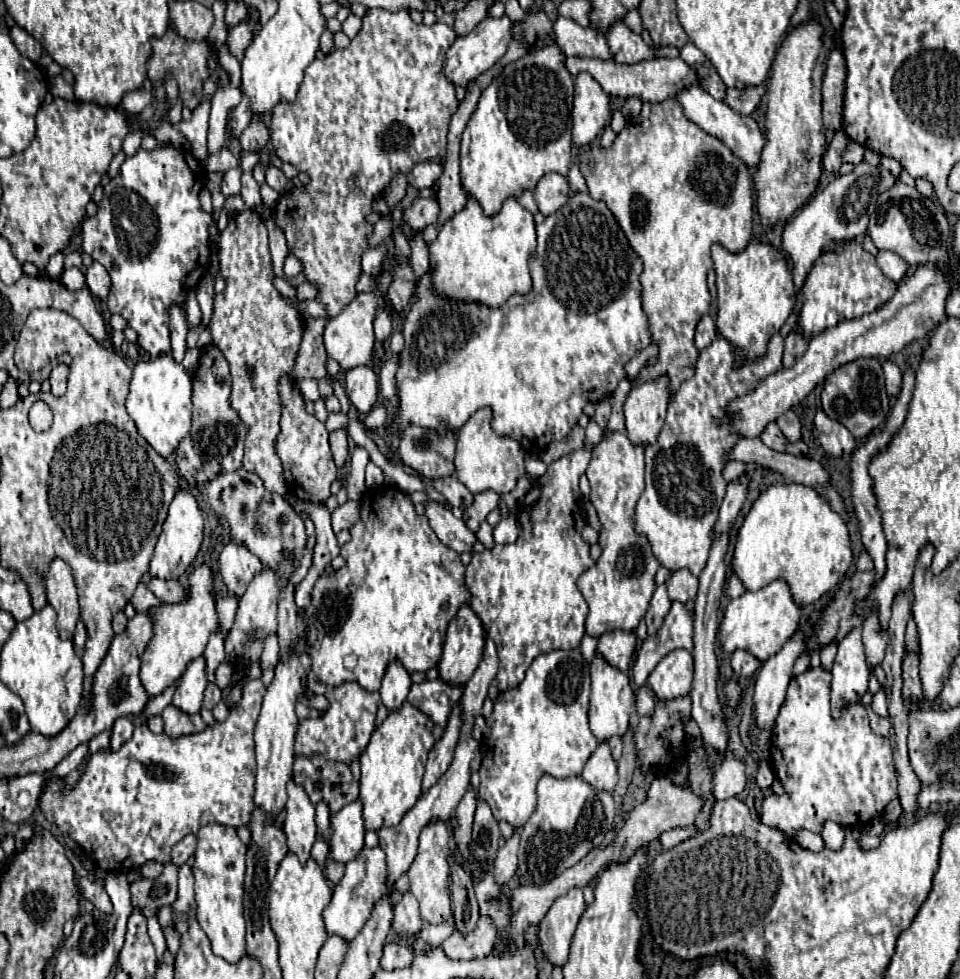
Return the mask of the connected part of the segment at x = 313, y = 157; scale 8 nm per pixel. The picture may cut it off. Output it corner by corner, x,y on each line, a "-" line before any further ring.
367,10
367,14
363,16
363,26
361,26
359,34
351,40
349,48
333,50
325,58
313,60
307,66
307,70
305,70
305,78
303,78
303,82
299,86
295,102
293,104
279,104
275,108
275,112
273,112
269,132
271,132
271,144
273,144
275,154
283,162
289,162
291,166
295,166
299,172
309,174
309,178
311,178
311,182
307,184
305,192
295,188
295,190
283,194
273,212
275,212
277,224
283,228
283,232
287,236
287,246
295,252
295,256
303,264
303,272
307,274
309,280
313,280
313,282
317,282
321,286
321,292
319,292
317,298
327,306
329,316
337,316
341,312
341,308
345,308
357,296
355,294
355,282
357,282
357,278
361,274
359,260
361,260
363,250
367,250
365,236
371,232
371,224
365,222
365,216
371,212
371,202
377,196
383,194
385,186
391,182
391,178
395,174
399,174
399,172
407,174
415,164
431,160
431,158
435,158
435,160
443,160
445,158
447,130
449,130
451,116
455,114
459,102
455,98
455,88
451,88
451,84
447,84
447,78
443,76
441,66
443,66
443,60
445,60
445,52
451,48
453,42
455,42
455,32
453,32
453,28
449,28
443,22
437,22
433,26
425,26
425,24
415,24
411,20
409,12
395,12
395,14
391,14
391,12
383,12
383,10

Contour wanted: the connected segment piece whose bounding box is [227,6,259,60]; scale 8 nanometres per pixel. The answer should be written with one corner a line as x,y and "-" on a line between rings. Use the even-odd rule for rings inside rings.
253,6
251,12
249,12
249,18
239,22
237,26
233,26
229,32
227,32
227,48
229,52
237,58
237,60
243,60
243,52
245,48
251,44
251,40
255,38
255,26
257,26
257,20
259,20
259,10

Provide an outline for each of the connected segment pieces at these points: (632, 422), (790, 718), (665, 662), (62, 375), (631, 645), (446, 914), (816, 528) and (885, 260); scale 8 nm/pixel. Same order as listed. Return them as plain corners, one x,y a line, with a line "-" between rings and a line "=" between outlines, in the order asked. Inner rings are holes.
667,378
635,386
625,400
625,430
633,446
655,444
667,412
=
823,668
807,670
793,678
787,690
787,698
775,720
775,734
771,740
771,762
777,778
781,780
785,794
769,796
763,800
761,822
795,836
799,828
821,832
825,820
833,820
841,826
857,826
883,814
883,808
897,796
897,774
893,764
891,746
887,738
875,736
869,726
867,710
863,704
851,704
845,714
833,722
829,708
831,674
=
687,650
669,652
649,674
649,688
659,700
687,696
693,682
693,656
=
57,364
51,370
49,382
51,382
51,394
53,396
63,396
65,388
67,388
67,366
65,364
=
607,632
599,638
597,654
603,656
613,668
627,672
635,652
635,640
637,638
633,632
=
431,822
423,828
419,836
419,854
415,856
407,876
409,876
409,892
419,900
421,918
427,924
441,924
453,916
451,910
451,892
449,892
449,868
447,868
447,852
449,852
449,832
445,822
=
773,484
753,502
749,514
745,516
731,558
731,570
743,582
745,590
755,592
773,580
785,580
791,590
791,598
801,606
813,606
827,592
831,592
847,574
849,564
853,560
849,530
839,514
835,514
827,500
821,498
813,488
801,484
=
881,250
875,258
877,258
877,266
879,266
879,270
881,270
887,278
899,282
899,280
907,274
907,268
909,268
909,266
907,266
903,260
899,260
899,256
895,256
893,252

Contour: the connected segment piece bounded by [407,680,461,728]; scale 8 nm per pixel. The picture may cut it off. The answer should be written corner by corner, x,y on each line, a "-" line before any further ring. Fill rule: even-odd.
439,680
413,684
411,692
407,696
407,702
413,704
419,712
429,716
435,724
439,724
443,728
447,724
447,716
449,716
449,710
443,710
443,706
445,706
443,694
447,694
449,700
455,704
455,700
459,700
459,696
461,696
461,688
447,688
447,684
445,684
445,690
443,690
443,684

